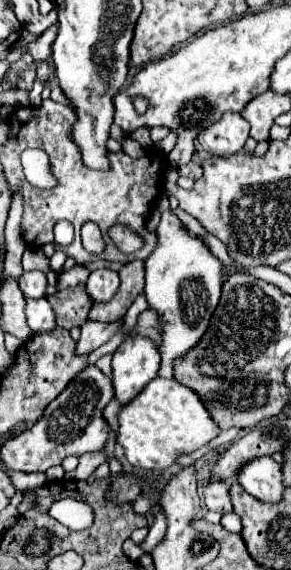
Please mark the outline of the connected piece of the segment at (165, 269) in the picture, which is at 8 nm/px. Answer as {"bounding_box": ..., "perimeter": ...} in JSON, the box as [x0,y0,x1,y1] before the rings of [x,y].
{"bounding_box":[146,206,222,378],"perimeter":[[[158,206],[162,220],[158,224],[158,248],[146,260],[146,300],[152,310],[158,312],[162,324],[162,344],[158,346],[162,366],[158,376],[174,378],[176,360],[206,334],[208,322],[218,306],[222,288],[222,264],[208,250],[204,242],[182,230],[180,220],[172,214],[170,206]]]}

